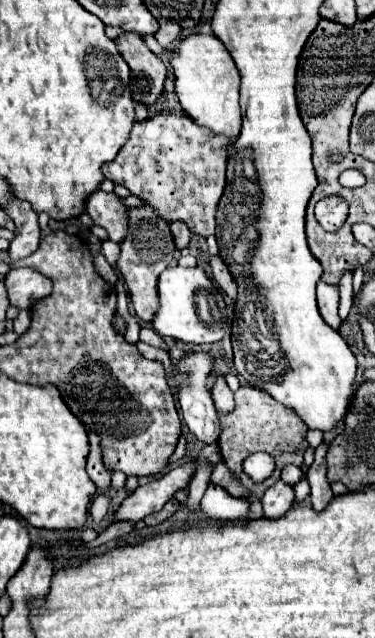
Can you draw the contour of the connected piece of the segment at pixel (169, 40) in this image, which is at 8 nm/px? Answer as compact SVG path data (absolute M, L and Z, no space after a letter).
M159 20L159 30L155 32L155 40L161 46L165 46L165 48L175 46L177 40L179 40L179 36L181 36L181 28L175 22L171 22L171 20Z

